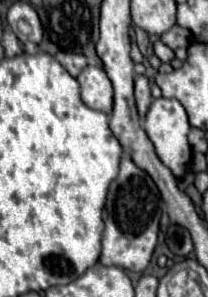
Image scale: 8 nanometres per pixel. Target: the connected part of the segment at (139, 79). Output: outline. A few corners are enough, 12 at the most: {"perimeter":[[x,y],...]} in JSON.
{"perimeter":[[135,76],[135,102],[139,118],[151,104],[151,88],[147,76]]}

